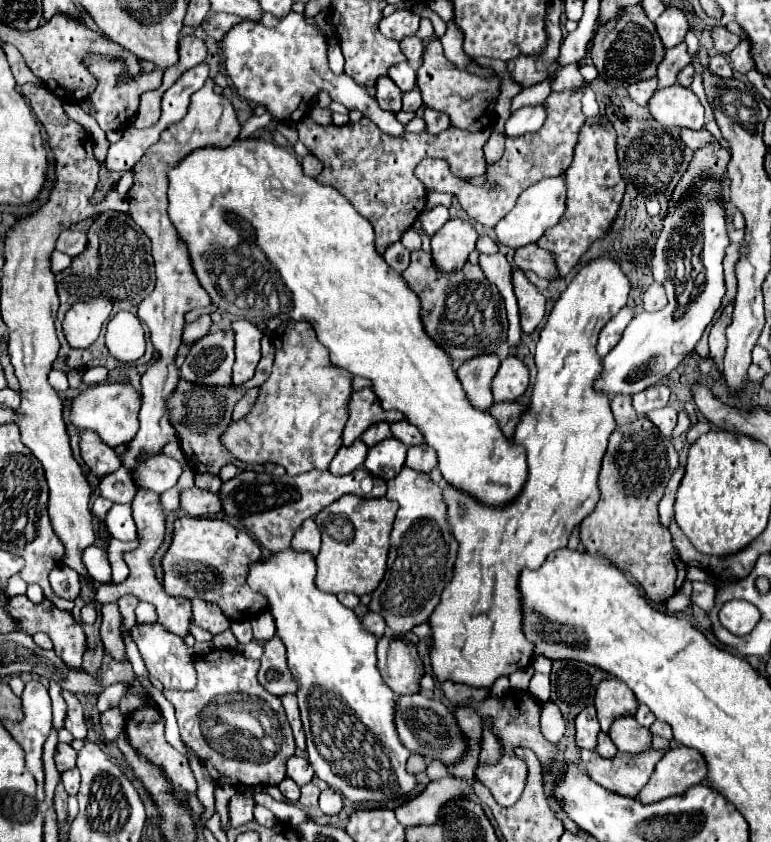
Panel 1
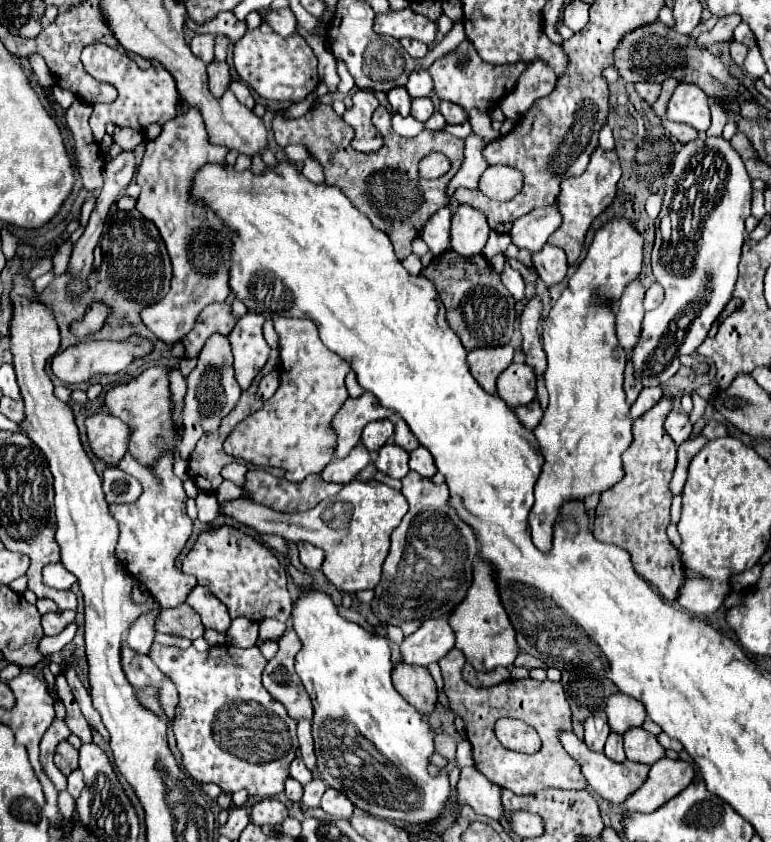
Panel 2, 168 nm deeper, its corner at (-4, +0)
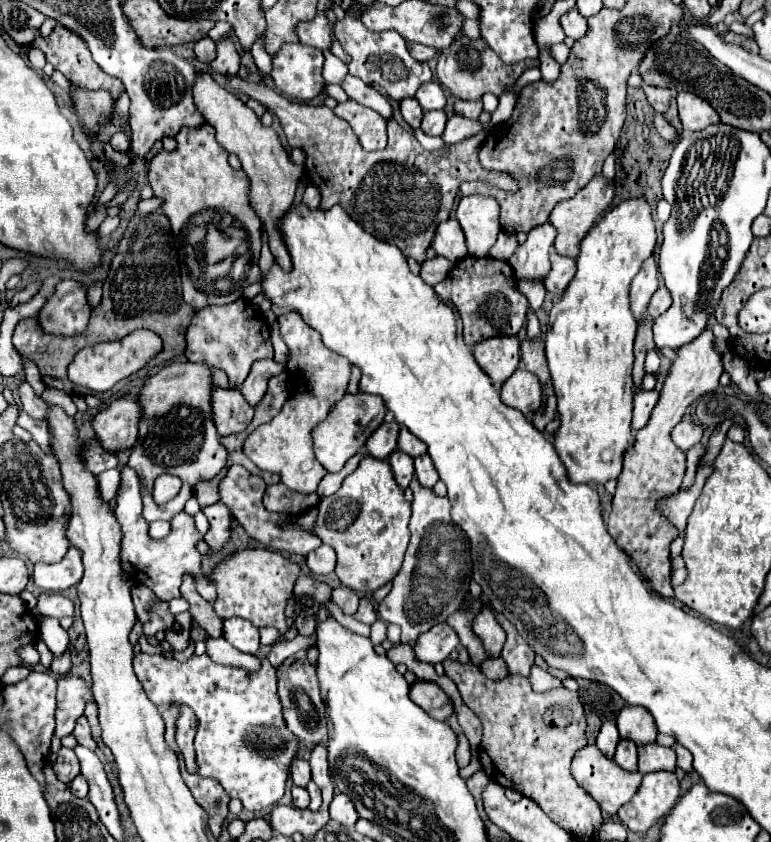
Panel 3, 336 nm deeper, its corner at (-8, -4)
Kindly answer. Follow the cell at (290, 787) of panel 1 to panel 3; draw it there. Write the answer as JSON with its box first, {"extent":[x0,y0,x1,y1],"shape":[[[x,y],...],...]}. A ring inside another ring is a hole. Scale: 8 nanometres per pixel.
{"extent":[292,786,310,808],"shape":[[[292,786],[292,798],[294,798],[294,806],[296,808],[308,808],[308,804],[310,804],[310,798],[308,798],[306,788]]]}

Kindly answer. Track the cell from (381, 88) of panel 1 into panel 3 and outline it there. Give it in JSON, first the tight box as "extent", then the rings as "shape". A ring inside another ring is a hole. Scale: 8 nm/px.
{"extent":[400,98,422,128],"shape":[[[404,98],[404,100],[400,100],[400,112],[402,112],[404,120],[406,120],[412,128],[418,128],[418,126],[420,126],[422,108],[420,108],[420,104],[418,104],[416,98]]]}

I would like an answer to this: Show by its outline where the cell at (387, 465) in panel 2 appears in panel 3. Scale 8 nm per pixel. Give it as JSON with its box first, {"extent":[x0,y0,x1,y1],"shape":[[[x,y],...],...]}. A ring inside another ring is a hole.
{"extent":[388,450,414,488],"shape":[[[394,450],[388,458],[390,462],[390,468],[394,472],[394,480],[398,482],[400,488],[408,488],[412,476],[414,476],[414,464],[412,464],[412,458],[408,454],[404,454],[402,450]]]}

